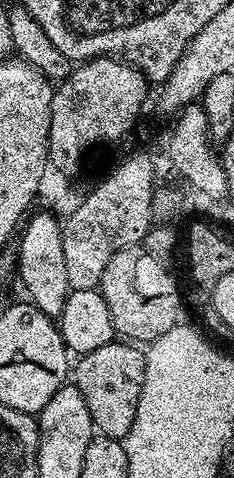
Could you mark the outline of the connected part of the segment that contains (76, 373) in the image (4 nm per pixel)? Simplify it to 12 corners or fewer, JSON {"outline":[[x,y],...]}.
{"outline":[[114,342],[71,372],[93,427],[124,441],[135,422],[145,352]]}

